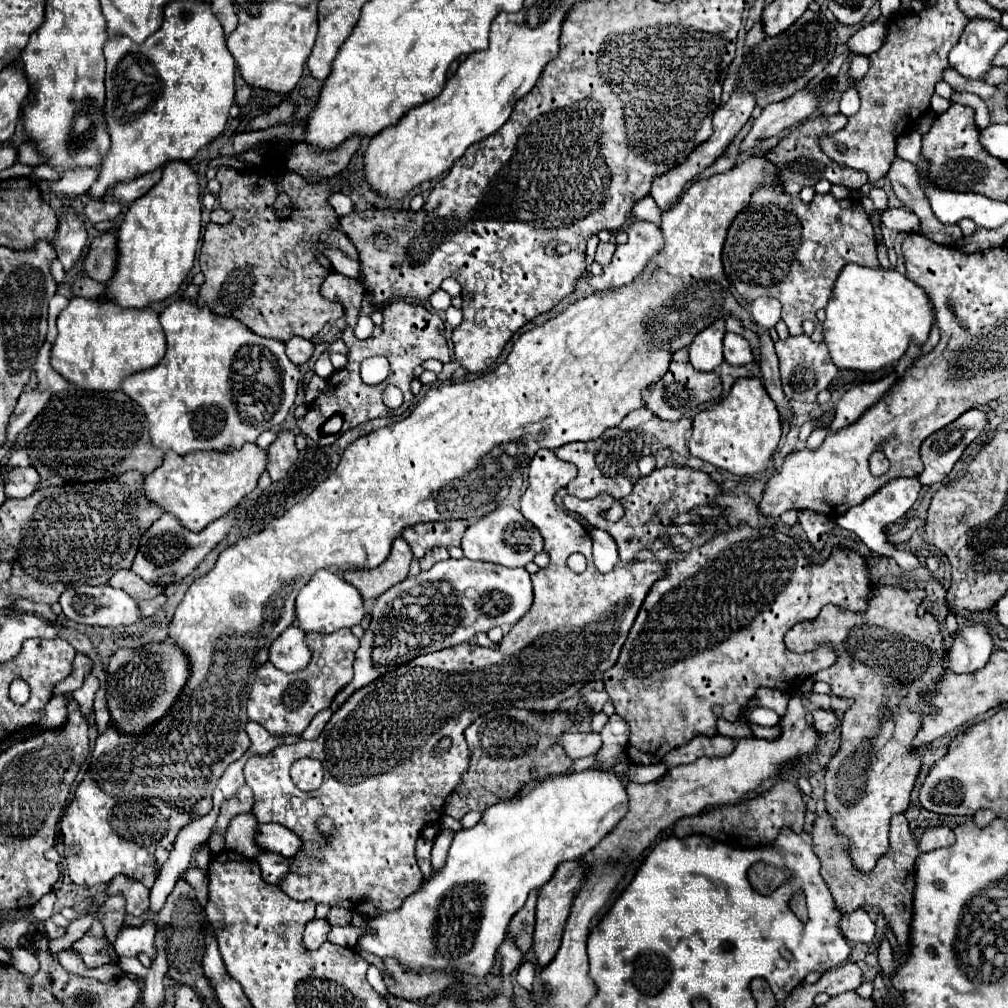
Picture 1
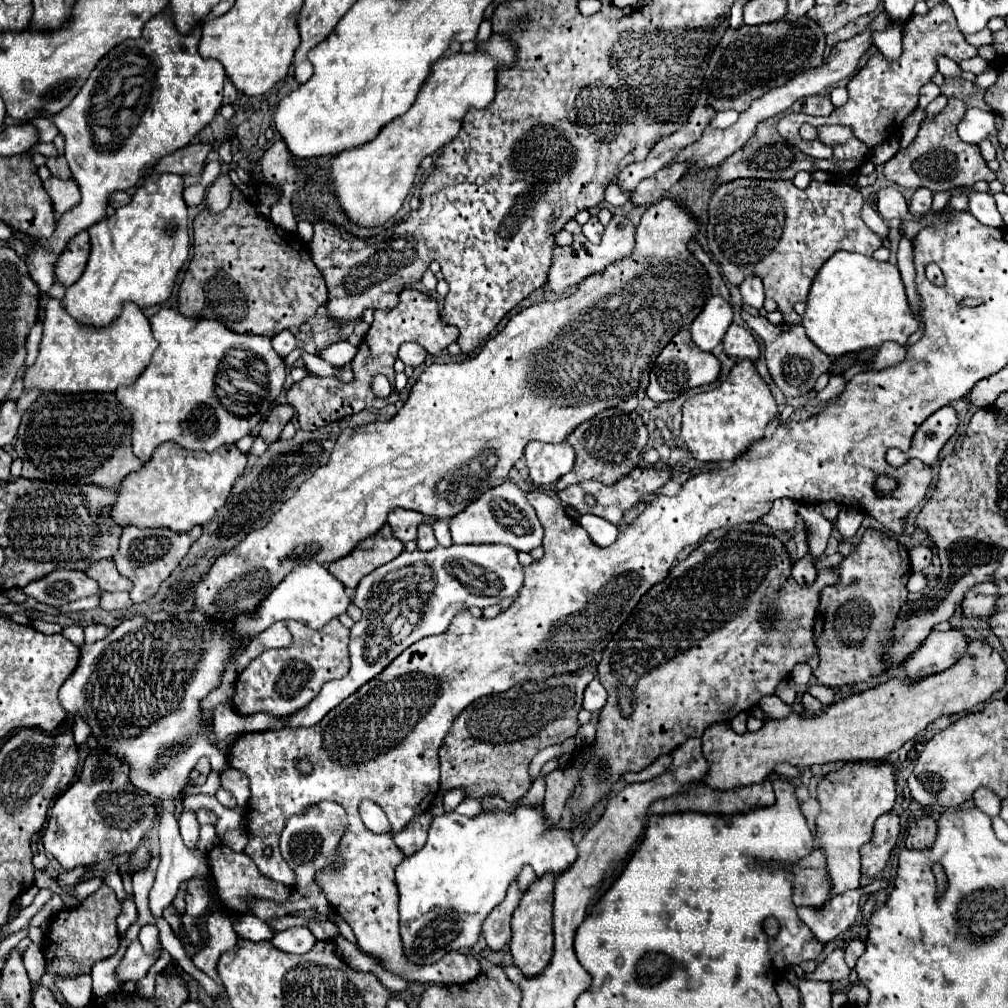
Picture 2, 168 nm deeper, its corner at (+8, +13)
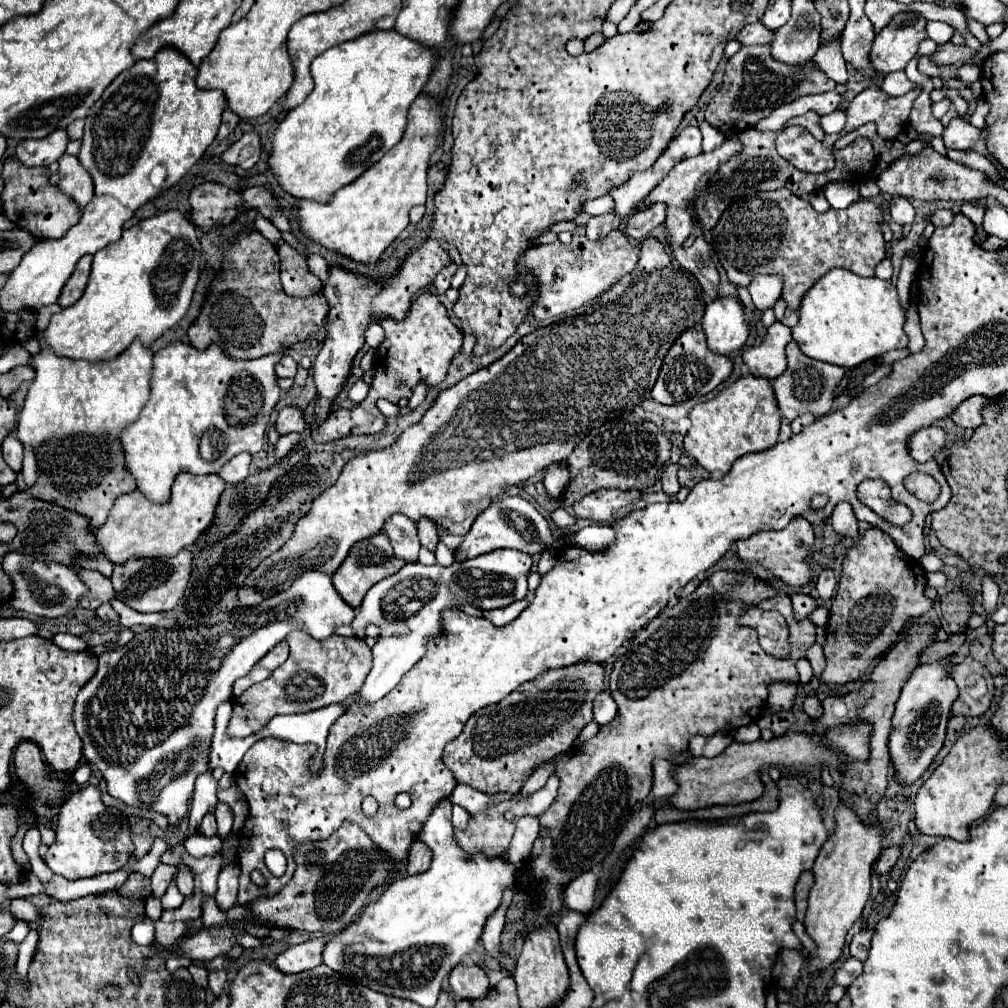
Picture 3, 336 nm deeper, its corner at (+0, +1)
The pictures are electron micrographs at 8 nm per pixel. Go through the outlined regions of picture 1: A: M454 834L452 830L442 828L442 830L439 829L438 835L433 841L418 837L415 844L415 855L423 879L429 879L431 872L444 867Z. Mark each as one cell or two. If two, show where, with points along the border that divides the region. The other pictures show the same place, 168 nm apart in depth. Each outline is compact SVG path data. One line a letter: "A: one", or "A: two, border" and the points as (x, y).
A: two, border (433, 841), (430, 850), (430, 864), (433, 870)

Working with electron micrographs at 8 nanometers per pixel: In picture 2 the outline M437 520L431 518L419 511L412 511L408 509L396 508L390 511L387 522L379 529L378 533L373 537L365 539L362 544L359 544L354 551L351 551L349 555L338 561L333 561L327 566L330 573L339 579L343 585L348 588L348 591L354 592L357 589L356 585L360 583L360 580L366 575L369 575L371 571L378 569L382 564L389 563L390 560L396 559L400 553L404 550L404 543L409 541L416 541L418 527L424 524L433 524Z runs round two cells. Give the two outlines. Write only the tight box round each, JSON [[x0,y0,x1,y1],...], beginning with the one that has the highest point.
[[387,508,436,544],[327,522,405,592]]

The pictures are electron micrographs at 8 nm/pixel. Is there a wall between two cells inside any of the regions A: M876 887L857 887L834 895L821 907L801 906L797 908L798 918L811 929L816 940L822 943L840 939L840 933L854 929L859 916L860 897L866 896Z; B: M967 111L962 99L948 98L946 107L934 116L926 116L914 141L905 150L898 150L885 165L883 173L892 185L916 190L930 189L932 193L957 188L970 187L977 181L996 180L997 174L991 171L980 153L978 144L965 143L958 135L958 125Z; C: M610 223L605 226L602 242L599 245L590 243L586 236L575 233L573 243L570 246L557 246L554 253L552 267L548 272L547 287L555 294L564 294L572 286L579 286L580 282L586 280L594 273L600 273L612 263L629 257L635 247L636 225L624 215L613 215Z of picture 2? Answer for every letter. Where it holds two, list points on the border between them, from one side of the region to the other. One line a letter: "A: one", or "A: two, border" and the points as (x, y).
A: one
B: one
C: one

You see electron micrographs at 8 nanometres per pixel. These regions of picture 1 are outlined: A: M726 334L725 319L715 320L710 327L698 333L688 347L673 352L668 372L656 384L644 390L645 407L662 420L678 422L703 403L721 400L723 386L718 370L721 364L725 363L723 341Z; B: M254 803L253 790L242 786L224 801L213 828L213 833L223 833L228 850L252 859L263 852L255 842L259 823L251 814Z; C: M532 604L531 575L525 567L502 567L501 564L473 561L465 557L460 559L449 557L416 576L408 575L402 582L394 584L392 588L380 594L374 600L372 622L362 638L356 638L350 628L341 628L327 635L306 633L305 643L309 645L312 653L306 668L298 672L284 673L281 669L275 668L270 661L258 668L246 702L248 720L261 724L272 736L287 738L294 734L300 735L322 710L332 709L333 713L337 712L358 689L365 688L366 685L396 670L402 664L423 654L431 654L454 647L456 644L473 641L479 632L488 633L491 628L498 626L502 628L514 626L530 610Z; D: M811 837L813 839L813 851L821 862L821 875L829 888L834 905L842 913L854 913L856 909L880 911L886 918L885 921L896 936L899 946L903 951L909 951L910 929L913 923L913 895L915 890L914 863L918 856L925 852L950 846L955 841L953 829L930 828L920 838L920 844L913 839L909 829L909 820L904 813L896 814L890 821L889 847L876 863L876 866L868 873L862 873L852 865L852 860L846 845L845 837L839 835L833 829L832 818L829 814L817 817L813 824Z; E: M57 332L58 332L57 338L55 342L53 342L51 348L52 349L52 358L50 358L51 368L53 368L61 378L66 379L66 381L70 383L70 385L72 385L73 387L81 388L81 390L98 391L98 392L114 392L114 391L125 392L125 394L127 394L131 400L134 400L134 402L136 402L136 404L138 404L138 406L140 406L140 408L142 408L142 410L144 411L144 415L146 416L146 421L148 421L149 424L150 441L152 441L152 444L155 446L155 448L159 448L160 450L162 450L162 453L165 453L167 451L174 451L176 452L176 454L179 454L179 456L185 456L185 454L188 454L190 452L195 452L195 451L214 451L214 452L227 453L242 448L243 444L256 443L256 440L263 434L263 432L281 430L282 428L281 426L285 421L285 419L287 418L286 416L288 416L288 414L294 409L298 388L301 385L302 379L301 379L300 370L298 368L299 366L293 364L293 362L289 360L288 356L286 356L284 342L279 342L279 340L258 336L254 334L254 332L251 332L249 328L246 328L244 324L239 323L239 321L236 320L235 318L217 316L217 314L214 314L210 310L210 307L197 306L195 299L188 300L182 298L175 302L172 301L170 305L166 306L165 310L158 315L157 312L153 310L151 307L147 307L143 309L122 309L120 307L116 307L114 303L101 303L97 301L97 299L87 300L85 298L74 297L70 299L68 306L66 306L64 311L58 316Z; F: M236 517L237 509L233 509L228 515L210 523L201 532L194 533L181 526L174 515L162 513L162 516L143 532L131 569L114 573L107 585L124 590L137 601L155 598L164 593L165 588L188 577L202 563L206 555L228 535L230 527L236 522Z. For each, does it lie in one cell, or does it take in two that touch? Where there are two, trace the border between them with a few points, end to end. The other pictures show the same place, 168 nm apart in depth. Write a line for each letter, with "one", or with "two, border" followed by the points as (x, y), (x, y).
A: two, border (687, 347), (688, 359), (699, 371), (717, 370)
B: two, border (250, 813), (238, 813), (227, 825), (225, 833)
C: two, border (359, 639), (352, 663), (352, 678), (333, 698), (328, 706), (329, 708)
D: one
E: two, border (159, 315), (166, 343), (163, 356), (156, 365), (129, 375), (120, 384), (121, 390)
F: two, border (130, 569), (146, 582), (156, 583), (164, 588)

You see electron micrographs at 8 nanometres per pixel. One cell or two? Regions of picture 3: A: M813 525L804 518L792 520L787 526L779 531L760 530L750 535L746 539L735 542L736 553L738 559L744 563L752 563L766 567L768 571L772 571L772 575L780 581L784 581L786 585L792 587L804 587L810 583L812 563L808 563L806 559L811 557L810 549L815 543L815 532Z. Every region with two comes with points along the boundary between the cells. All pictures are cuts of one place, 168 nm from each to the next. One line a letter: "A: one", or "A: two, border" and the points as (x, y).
A: one

